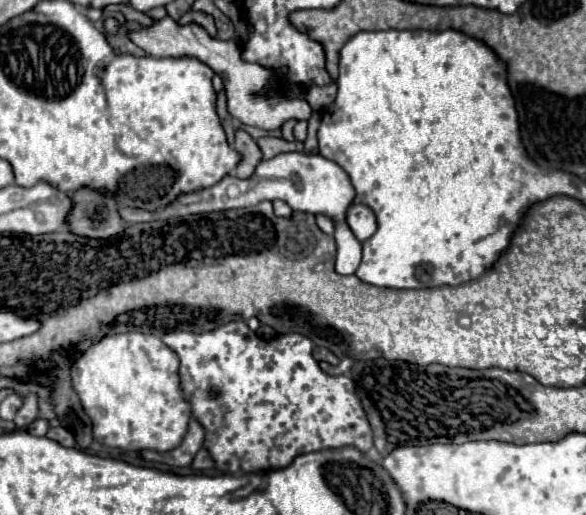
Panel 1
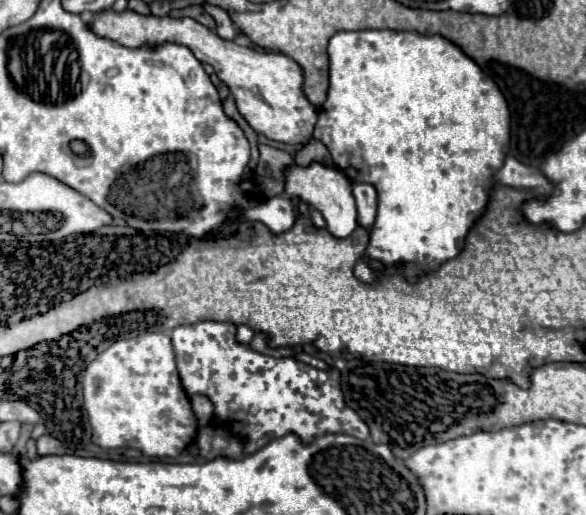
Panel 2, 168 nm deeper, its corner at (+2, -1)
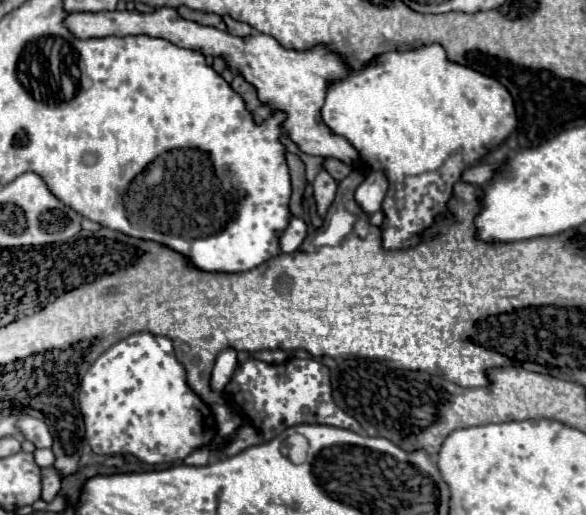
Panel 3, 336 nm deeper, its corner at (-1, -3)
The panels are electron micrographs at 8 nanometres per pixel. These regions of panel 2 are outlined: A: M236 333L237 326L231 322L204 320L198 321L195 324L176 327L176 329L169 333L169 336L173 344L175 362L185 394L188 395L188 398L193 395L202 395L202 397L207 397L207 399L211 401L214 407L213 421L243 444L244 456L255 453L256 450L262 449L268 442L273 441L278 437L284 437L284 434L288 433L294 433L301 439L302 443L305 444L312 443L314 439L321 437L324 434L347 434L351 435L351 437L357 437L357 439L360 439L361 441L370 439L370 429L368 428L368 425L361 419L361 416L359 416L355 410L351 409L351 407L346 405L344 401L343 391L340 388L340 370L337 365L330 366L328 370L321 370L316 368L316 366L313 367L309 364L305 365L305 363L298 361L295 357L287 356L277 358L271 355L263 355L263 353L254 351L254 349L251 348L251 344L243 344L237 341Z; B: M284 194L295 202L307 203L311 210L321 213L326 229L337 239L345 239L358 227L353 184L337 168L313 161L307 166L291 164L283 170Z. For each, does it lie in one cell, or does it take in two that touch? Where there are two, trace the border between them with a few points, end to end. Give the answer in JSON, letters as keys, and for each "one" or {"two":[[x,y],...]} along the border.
{"A":"one","B":"one"}

